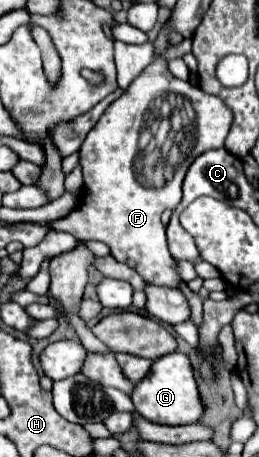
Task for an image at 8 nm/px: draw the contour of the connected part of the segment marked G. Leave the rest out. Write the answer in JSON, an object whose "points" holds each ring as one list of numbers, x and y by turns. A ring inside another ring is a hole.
{"points":[[173,351,153,361,153,371,149,371,147,379,135,385,131,401,141,417,161,425,189,425,197,423,197,419,203,415,189,357,179,351]]}

